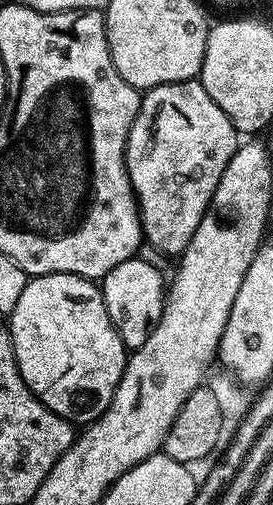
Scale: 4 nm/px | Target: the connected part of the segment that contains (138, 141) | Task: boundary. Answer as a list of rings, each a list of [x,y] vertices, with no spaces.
[[[197,79],[182,83],[168,83],[150,87],[141,96],[141,108],[131,125],[131,133],[125,146],[125,164],[133,191],[137,195],[137,205],[141,213],[141,230],[146,244],[165,255],[180,256],[191,241],[199,221],[203,221],[215,185],[227,169],[227,161],[237,152],[239,133],[231,125],[227,113],[211,101],[207,89]]]

